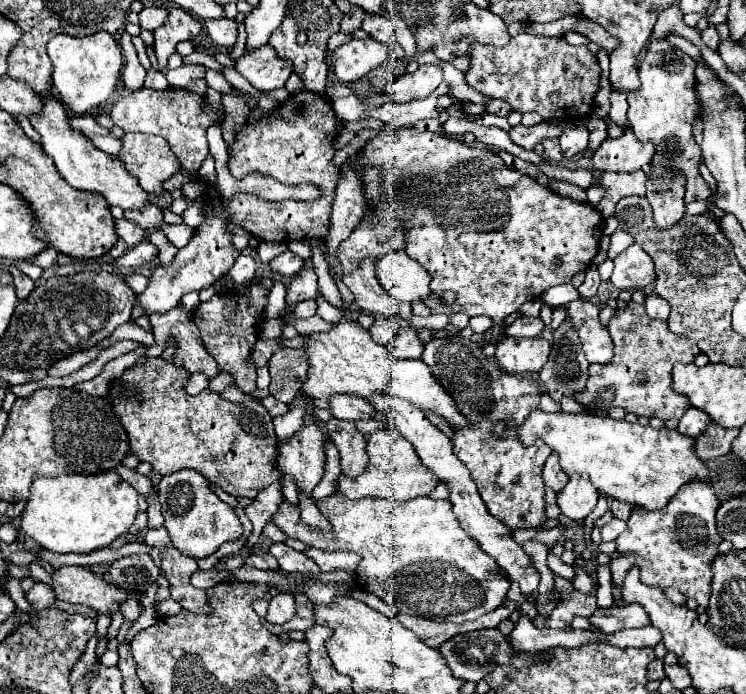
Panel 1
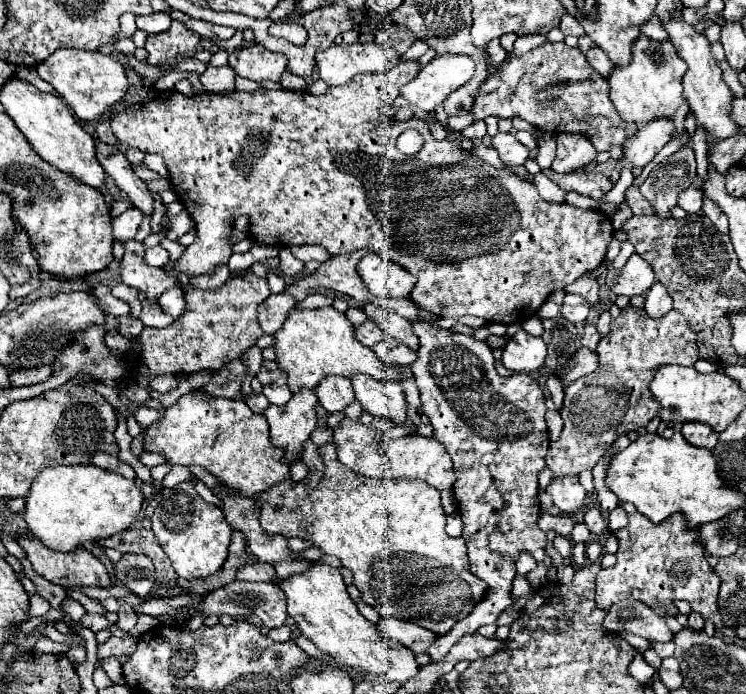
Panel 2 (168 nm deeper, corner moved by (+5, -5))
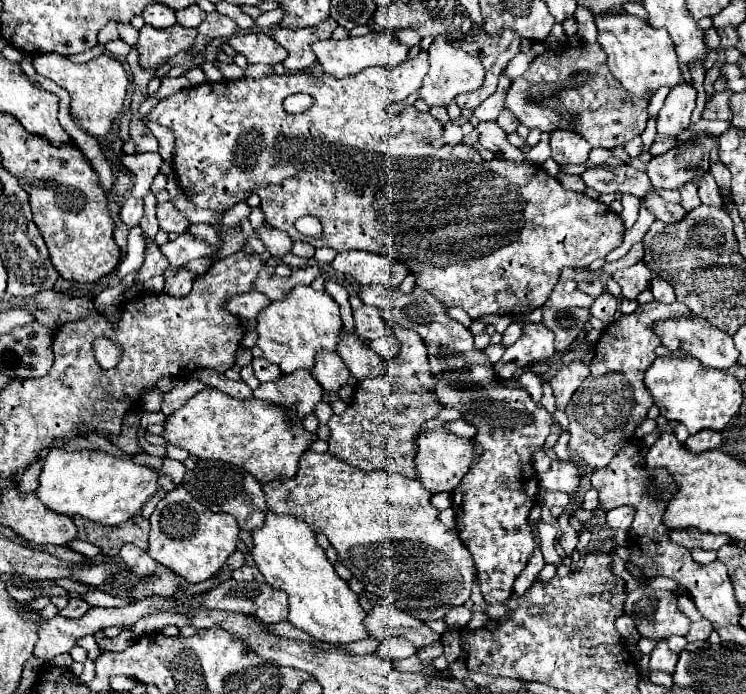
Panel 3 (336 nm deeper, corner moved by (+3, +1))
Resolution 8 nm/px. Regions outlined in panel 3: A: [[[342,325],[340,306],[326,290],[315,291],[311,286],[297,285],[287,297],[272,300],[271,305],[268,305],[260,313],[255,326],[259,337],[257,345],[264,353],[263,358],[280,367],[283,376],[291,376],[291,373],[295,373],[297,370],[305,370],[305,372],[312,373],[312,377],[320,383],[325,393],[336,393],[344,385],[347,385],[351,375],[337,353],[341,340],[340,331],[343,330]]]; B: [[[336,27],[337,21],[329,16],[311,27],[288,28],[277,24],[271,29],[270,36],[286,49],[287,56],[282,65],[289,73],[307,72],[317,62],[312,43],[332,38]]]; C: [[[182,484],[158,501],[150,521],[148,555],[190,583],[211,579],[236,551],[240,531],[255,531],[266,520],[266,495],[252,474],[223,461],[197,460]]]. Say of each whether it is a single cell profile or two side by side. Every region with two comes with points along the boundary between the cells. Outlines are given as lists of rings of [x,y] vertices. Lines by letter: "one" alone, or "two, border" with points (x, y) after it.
A: two, border (336, 352), (322, 351), (317, 356), (311, 371)
B: one
C: two, border (180, 486), (184, 486), (215, 512), (228, 513), (240, 530)

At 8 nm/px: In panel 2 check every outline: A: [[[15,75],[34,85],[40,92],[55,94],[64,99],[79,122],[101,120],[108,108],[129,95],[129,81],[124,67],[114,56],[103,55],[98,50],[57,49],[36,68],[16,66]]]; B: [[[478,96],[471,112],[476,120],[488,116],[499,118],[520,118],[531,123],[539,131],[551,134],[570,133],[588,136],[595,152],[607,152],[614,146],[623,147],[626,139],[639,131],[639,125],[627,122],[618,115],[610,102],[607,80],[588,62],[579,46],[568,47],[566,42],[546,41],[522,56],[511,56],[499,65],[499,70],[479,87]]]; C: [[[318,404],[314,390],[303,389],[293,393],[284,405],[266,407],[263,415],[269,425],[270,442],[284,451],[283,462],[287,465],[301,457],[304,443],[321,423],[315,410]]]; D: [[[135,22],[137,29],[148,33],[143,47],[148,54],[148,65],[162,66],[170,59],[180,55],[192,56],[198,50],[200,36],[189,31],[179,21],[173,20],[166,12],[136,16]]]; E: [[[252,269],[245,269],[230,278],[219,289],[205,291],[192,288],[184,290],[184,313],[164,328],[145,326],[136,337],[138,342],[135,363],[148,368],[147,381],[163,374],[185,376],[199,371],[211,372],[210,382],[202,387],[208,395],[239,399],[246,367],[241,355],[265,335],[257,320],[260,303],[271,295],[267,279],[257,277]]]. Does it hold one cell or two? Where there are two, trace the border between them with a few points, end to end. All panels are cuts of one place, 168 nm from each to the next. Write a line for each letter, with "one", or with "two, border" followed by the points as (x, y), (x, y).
A: two, border (36, 68), (35, 71), (57, 94)
B: one
C: one
D: two, border (173, 20), (170, 26), (162, 32), (148, 34)
E: two, border (240, 358), (233, 358), (222, 368), (212, 373)

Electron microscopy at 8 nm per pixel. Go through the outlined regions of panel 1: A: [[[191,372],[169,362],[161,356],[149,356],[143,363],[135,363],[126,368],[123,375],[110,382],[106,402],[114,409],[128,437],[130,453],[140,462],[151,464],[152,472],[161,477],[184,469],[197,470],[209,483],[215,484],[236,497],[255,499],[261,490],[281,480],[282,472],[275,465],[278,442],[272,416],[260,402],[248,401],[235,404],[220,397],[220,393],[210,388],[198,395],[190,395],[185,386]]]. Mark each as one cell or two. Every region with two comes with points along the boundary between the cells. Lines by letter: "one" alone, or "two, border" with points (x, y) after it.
A: one

